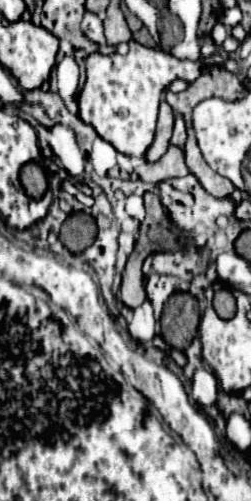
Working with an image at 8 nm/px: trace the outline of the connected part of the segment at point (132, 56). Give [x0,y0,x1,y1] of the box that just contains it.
[79,41,201,157]

